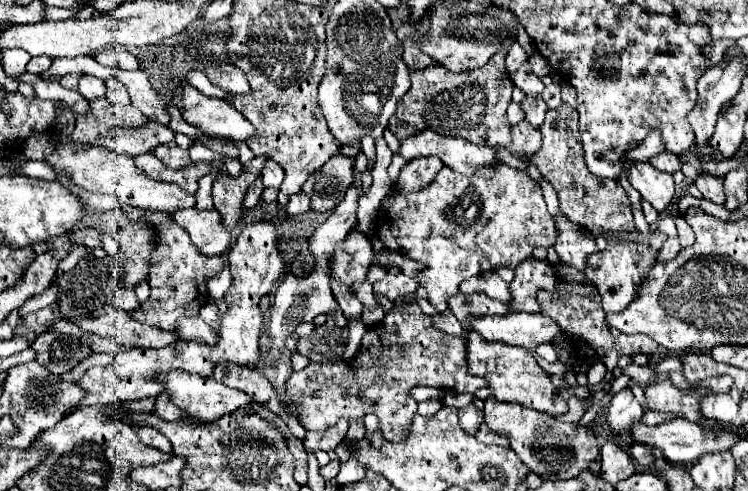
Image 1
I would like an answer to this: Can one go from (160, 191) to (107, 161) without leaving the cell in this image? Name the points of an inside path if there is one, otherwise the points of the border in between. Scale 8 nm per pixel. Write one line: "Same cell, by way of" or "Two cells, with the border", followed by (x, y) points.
Same cell, by way of (133, 184)

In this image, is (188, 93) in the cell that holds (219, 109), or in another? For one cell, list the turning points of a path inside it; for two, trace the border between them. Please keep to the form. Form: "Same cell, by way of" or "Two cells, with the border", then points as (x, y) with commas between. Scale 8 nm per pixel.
Same cell, by way of (204, 101)

